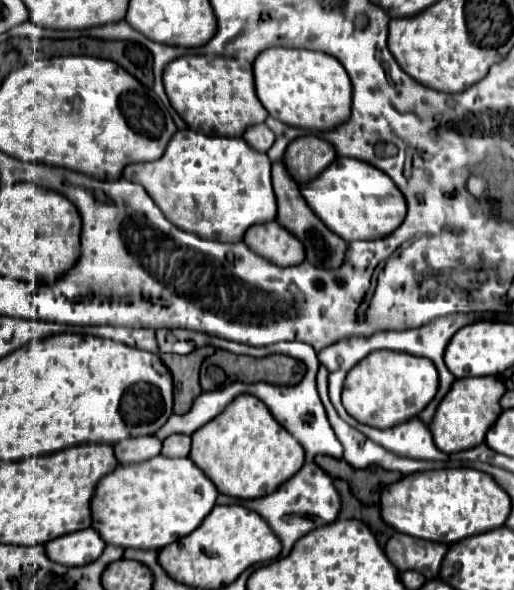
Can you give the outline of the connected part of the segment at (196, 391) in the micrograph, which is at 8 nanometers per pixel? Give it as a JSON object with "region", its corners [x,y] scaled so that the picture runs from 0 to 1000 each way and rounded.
{"region":[[[387,590],[364,603],[313,600],[317,617],[337,634],[337,651],[340,651],[340,692],[337,695],[344,702],[360,702],[375,688],[375,678],[391,668],[387,624],[399,603],[403,603],[399,590]]]}

